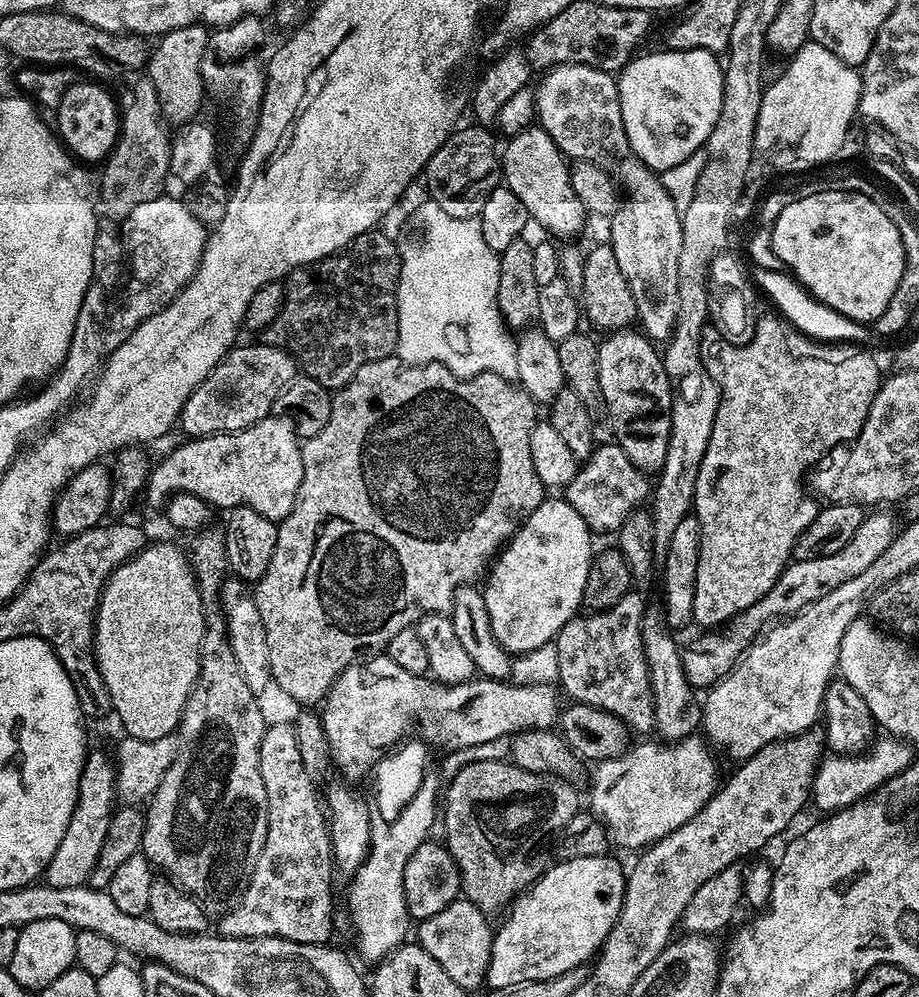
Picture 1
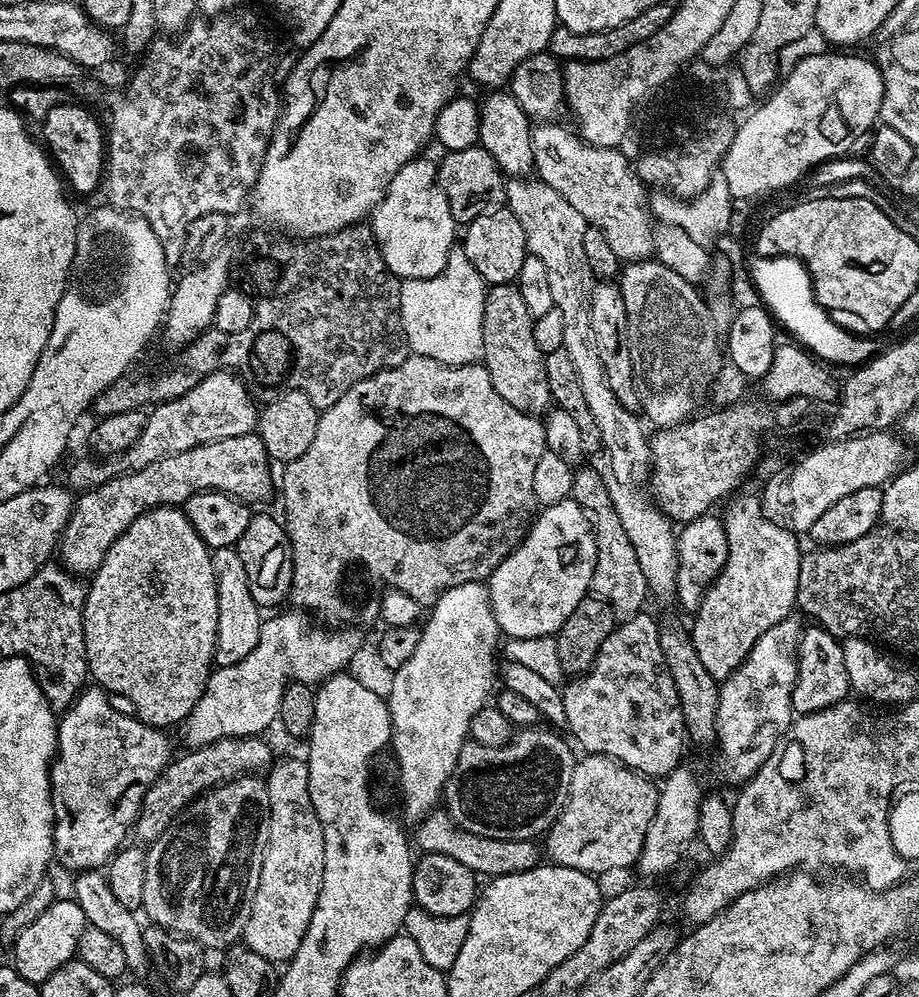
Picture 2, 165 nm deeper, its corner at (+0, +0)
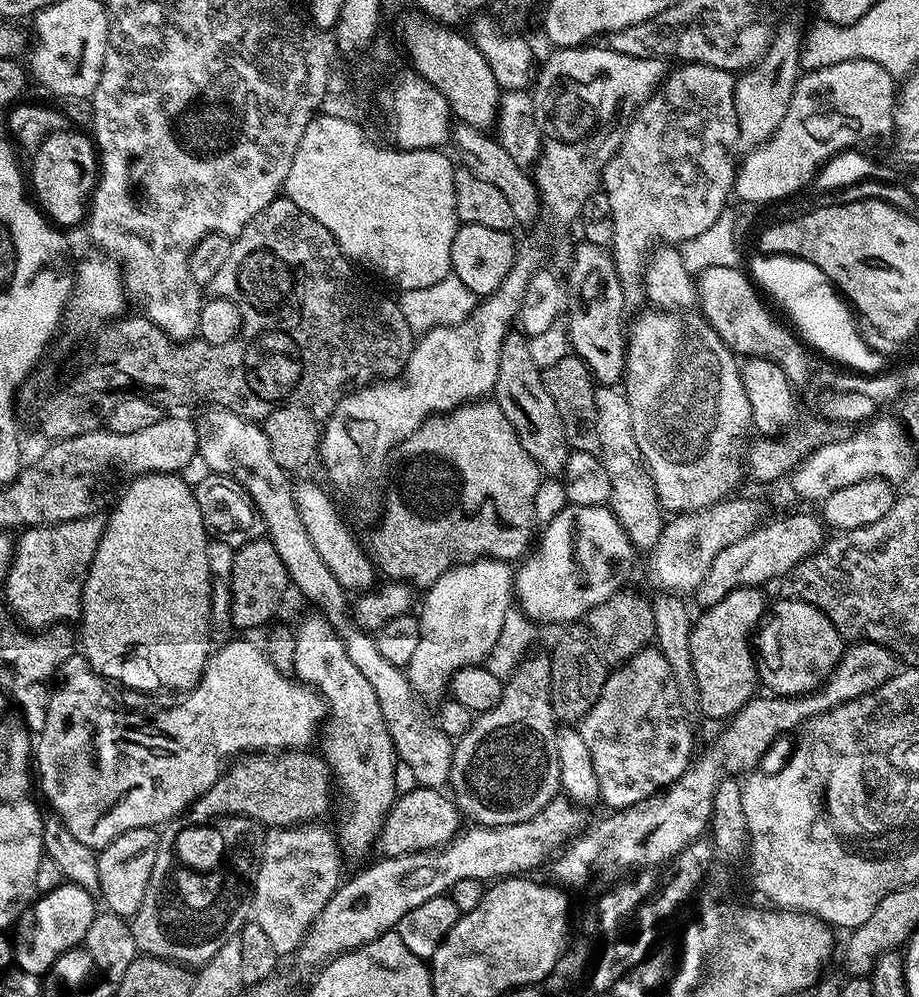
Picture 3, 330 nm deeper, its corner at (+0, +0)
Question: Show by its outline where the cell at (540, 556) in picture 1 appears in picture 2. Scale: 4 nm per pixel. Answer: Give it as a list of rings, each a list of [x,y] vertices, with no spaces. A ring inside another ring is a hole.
[[[569,498],[557,504],[547,505],[533,519],[523,542],[493,570],[486,581],[494,618],[501,633],[508,638],[538,638],[559,632],[566,618],[574,614],[574,606],[578,606],[578,602],[582,602],[584,597],[589,595],[595,557],[596,543],[592,527],[575,500]]]

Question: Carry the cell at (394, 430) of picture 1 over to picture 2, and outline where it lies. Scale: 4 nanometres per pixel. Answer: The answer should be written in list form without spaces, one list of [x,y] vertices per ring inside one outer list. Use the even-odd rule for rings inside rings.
[[[409,354],[398,366],[387,368],[381,372],[375,372],[370,378],[366,378],[362,382],[350,386],[350,390],[346,390],[346,394],[342,394],[341,397],[338,398],[338,402],[334,402],[334,406],[330,406],[320,412],[318,434],[314,434],[314,442],[310,442],[306,454],[301,454],[300,457],[294,458],[289,464],[283,465],[282,468],[282,471],[284,471],[285,516],[283,516],[283,519],[286,521],[286,527],[288,529],[288,541],[292,544],[291,603],[296,603],[297,605],[293,605],[295,605],[297,609],[303,610],[305,613],[317,612],[317,614],[324,619],[321,621],[327,622],[329,625],[352,626],[357,623],[355,620],[364,612],[364,591],[367,590],[368,584],[388,584],[384,586],[408,586],[404,584],[412,584],[412,588],[410,587],[410,595],[415,600],[432,602],[435,601],[437,596],[442,595],[446,590],[450,590],[454,586],[462,586],[466,582],[487,581],[488,577],[492,575],[493,570],[523,542],[534,517],[537,515],[538,505],[534,498],[534,470],[538,467],[538,458],[542,458],[542,454],[546,451],[544,429],[545,425],[541,423],[537,417],[526,414],[522,410],[514,410],[514,406],[510,406],[510,402],[506,402],[502,398],[502,394],[498,394],[498,390],[494,390],[494,382],[490,382],[490,374],[485,370],[483,363],[480,362],[475,364],[443,364],[434,358],[426,358],[419,354]]]

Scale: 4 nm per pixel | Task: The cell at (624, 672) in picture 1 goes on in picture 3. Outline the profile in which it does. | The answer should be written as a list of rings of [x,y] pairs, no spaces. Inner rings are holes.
[[[656,646],[642,647],[609,671],[598,702],[594,702],[592,709],[578,724],[578,730],[582,738],[586,738],[586,746],[590,750],[590,762],[594,762],[600,800],[608,810],[623,810],[650,798],[655,792],[663,792],[690,767],[694,760],[692,728],[684,711],[686,705],[680,696],[678,682],[671,673],[670,663]]]

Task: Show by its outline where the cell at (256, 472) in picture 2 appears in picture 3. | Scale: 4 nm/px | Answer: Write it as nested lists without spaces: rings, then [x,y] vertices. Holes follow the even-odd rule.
[[[93,514],[61,524],[25,528],[19,533],[15,556],[2,589],[5,602],[12,607],[11,615],[25,629],[43,630],[79,621],[84,583],[105,523],[103,515]]]

